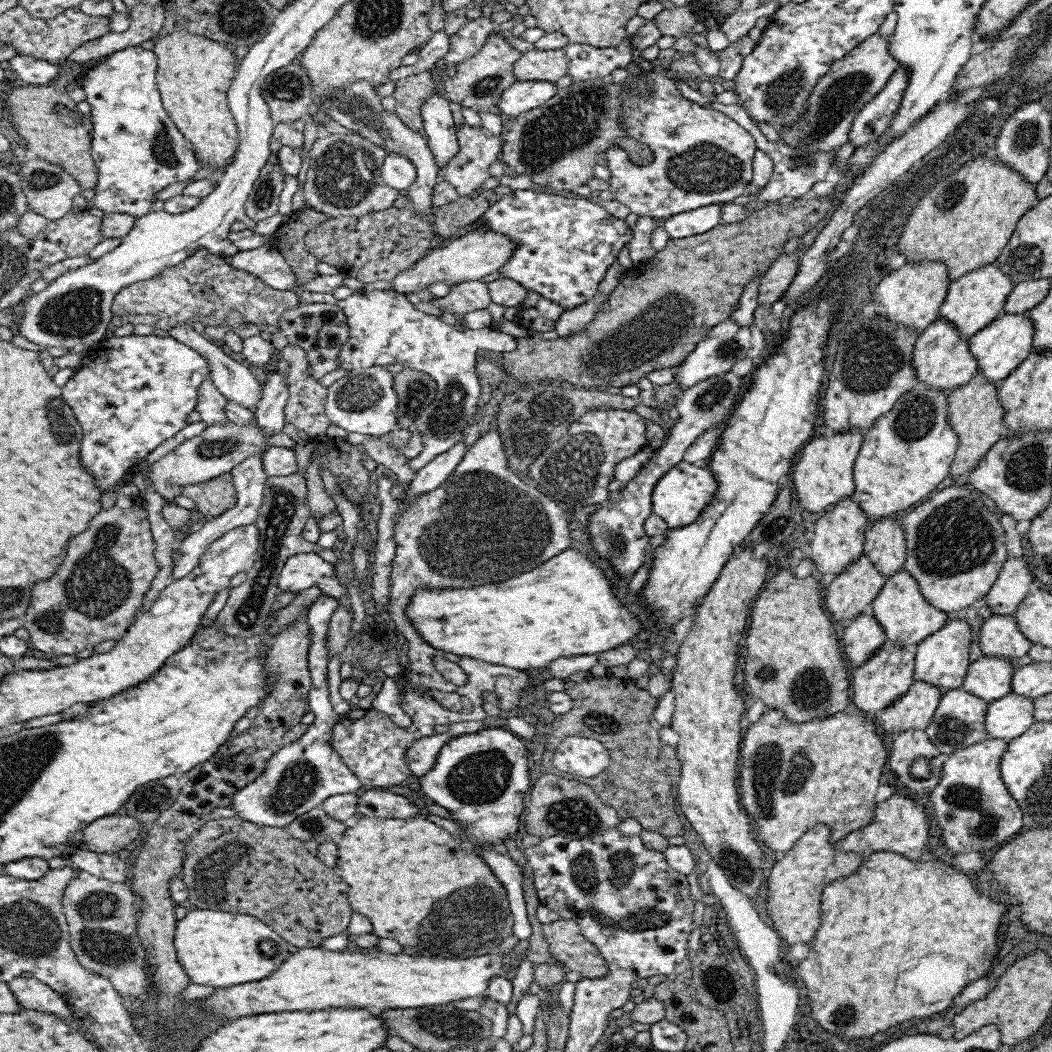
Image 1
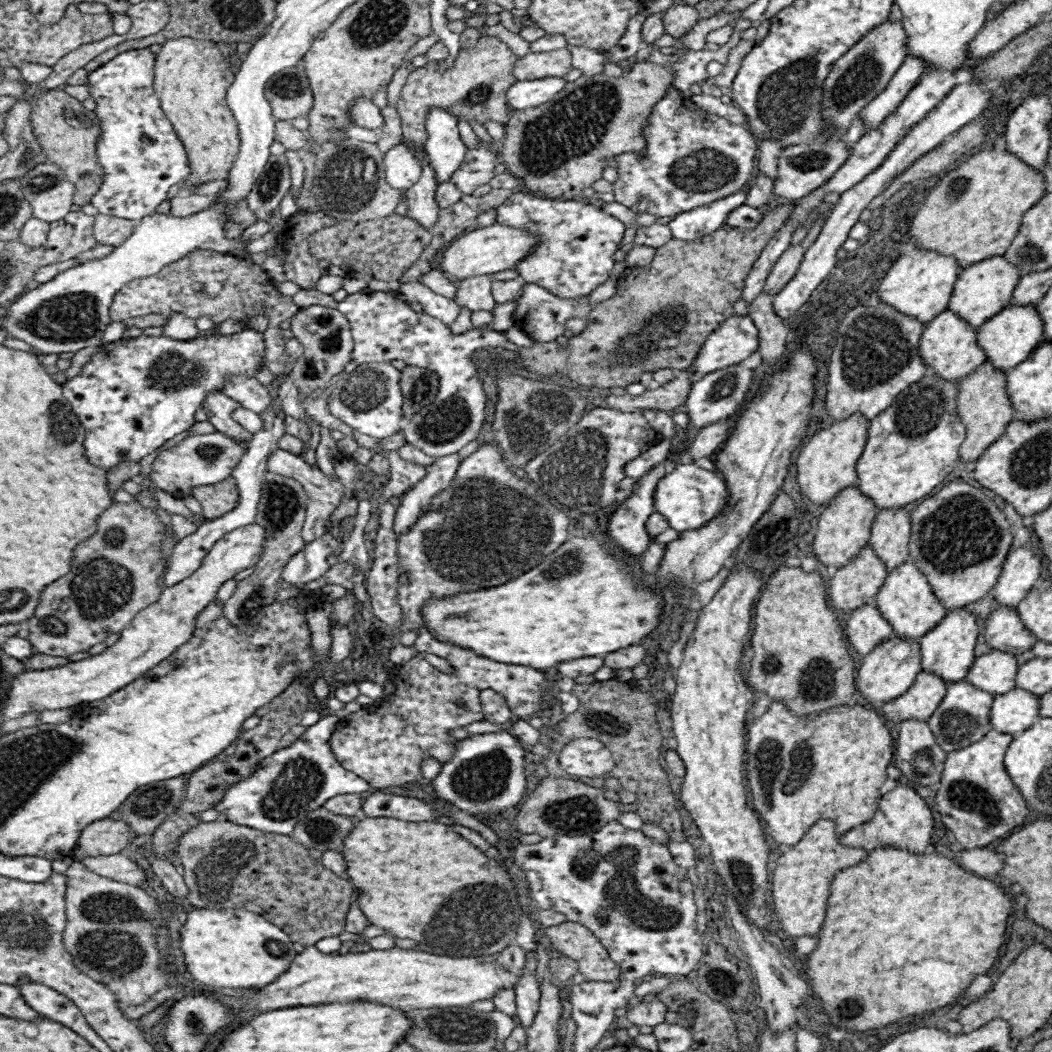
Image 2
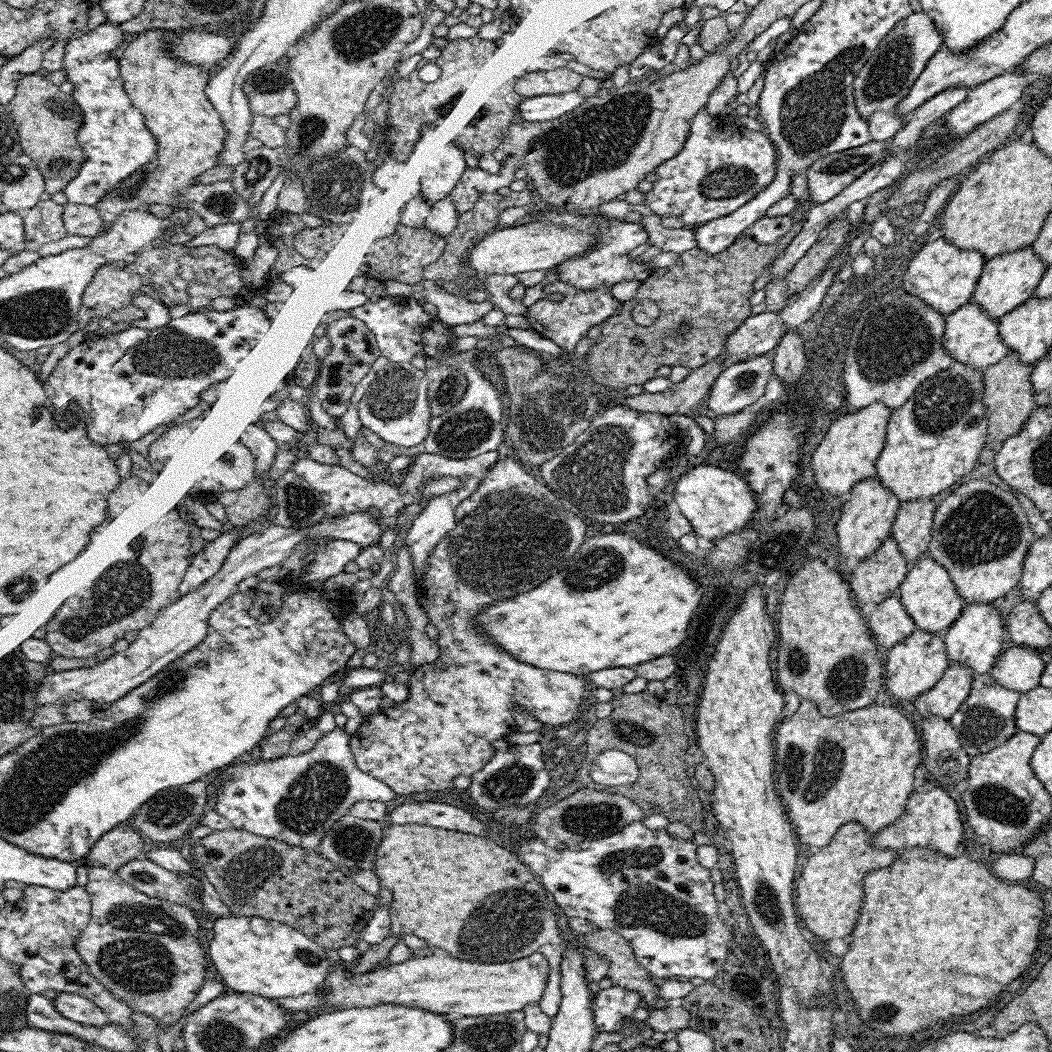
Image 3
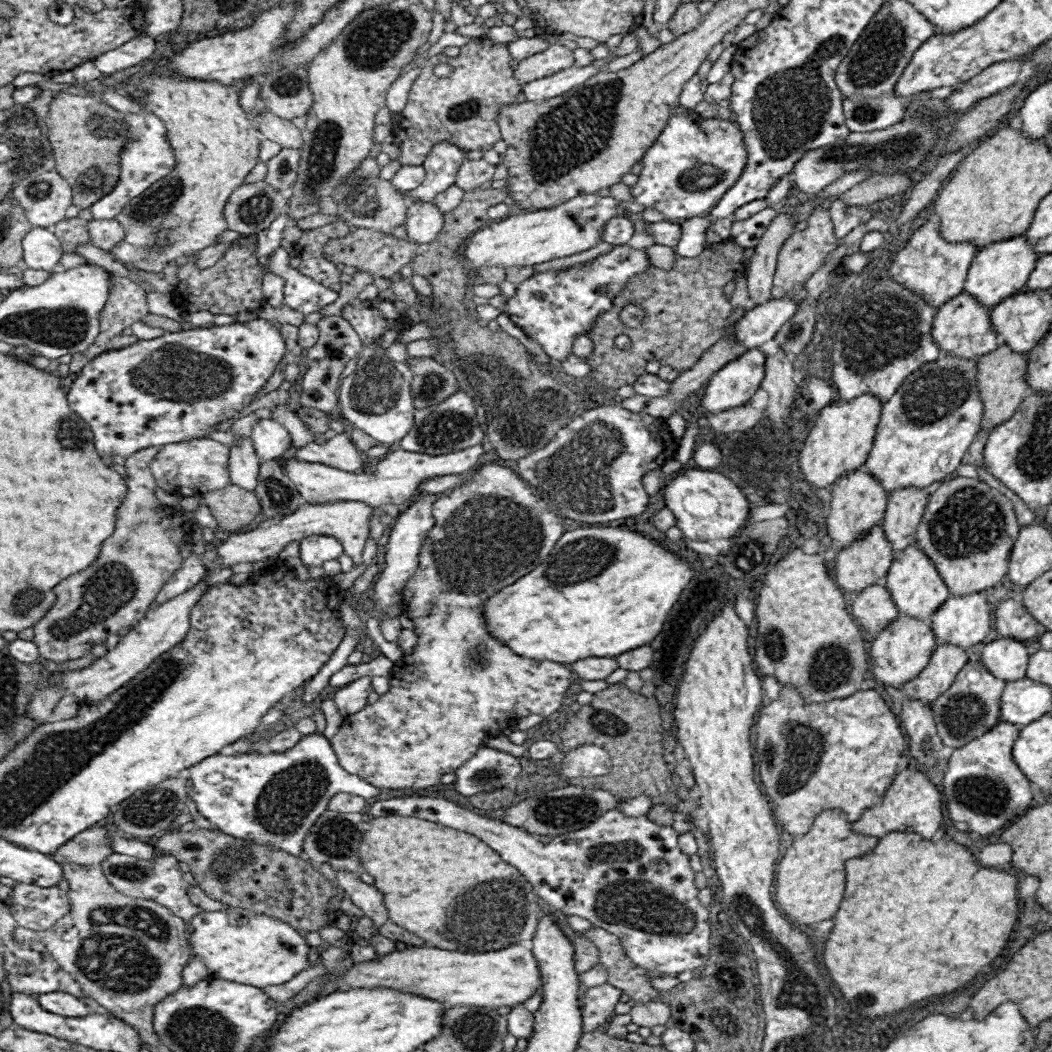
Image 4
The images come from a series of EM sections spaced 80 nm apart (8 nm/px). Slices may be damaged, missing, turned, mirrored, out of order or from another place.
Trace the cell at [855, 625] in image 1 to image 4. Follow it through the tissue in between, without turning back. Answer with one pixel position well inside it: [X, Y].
[872, 608]

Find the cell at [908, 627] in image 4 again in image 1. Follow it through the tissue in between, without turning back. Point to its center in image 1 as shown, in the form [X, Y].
[885, 676]

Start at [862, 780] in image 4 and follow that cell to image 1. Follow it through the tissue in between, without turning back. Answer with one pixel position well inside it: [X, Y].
[825, 772]

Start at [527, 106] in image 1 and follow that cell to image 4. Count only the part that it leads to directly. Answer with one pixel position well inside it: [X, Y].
[537, 90]

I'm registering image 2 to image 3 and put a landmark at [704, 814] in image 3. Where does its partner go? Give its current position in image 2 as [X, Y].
[680, 807]

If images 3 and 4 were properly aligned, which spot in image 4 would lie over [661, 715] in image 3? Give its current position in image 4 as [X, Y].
[635, 705]

